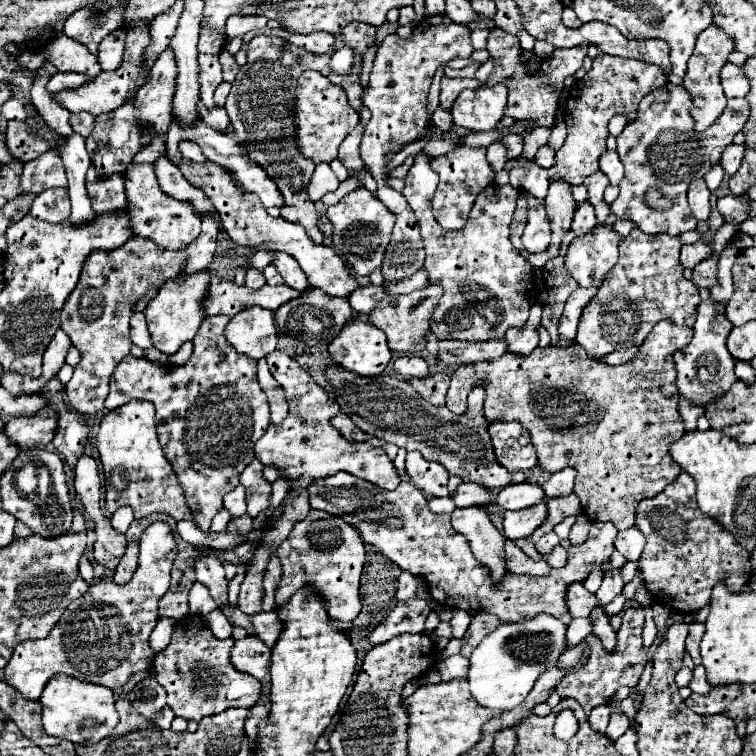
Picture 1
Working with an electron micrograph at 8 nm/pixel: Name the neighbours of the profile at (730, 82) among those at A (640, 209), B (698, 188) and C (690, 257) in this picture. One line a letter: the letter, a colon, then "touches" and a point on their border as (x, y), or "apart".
A: touches (736, 97)
B: apart
C: apart

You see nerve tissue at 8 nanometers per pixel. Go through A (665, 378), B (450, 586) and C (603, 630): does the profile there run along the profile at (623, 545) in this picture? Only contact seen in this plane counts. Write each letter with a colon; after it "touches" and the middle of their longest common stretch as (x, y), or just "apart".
A: touches (626, 529)
B: touches (615, 540)
C: apart

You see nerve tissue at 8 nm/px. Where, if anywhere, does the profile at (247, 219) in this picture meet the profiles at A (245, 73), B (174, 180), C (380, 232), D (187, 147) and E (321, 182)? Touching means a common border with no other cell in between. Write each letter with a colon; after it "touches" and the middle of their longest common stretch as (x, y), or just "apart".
A: touches (304, 229)
B: touches (199, 188)
C: touches (344, 260)
D: touches (194, 161)
E: apart

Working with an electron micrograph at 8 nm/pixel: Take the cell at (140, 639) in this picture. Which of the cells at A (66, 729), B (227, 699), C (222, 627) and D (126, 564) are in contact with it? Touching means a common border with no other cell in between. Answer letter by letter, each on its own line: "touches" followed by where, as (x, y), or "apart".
A: touches (78, 679)
B: touches (152, 661)
C: apart
D: touches (124, 582)

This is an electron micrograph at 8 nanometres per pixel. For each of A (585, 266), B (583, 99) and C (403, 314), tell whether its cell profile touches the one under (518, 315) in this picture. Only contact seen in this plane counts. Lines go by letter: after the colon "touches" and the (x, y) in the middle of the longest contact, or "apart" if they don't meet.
A: apart
B: touches (514, 187)
C: touches (437, 305)

